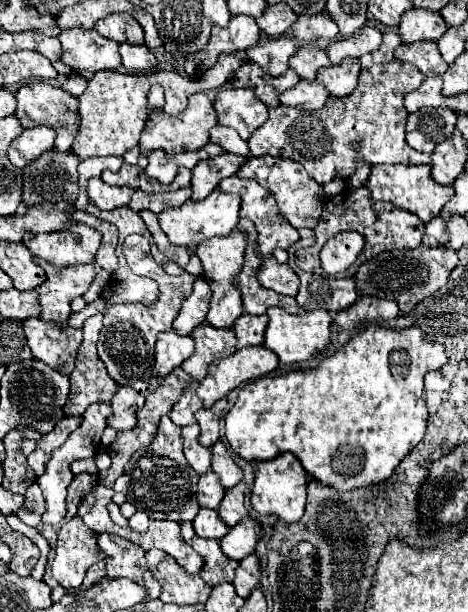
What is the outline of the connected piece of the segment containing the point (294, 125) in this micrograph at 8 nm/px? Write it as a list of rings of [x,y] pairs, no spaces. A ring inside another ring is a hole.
[[[392,60],[390,64],[370,66],[358,76],[358,86],[350,96],[328,98],[326,108],[318,112],[306,112],[300,108],[276,106],[270,108],[270,116],[248,146],[252,156],[270,154],[274,158],[290,158],[304,166],[304,170],[318,184],[326,184],[334,178],[350,178],[356,172],[358,160],[374,164],[406,164],[430,166],[430,154],[420,154],[406,142],[406,118],[404,96],[414,92],[424,82],[422,72],[412,64]]]

